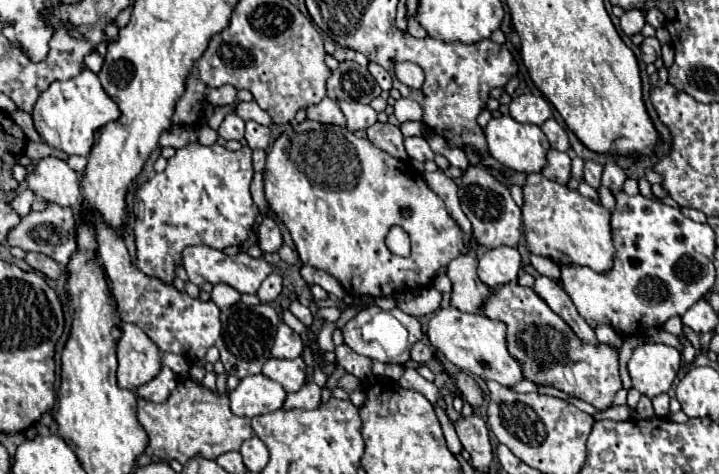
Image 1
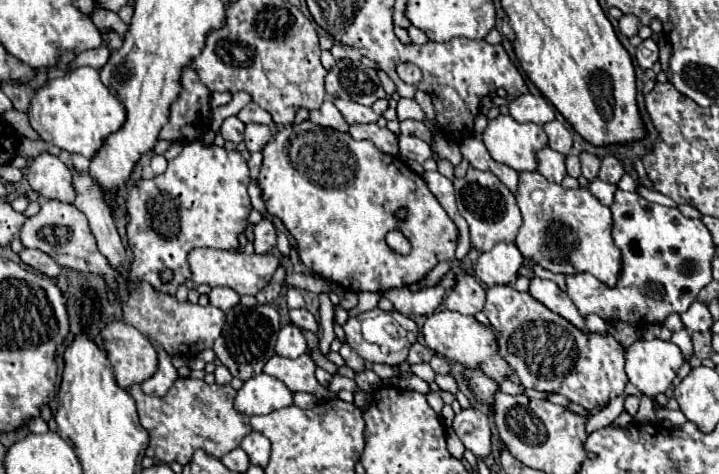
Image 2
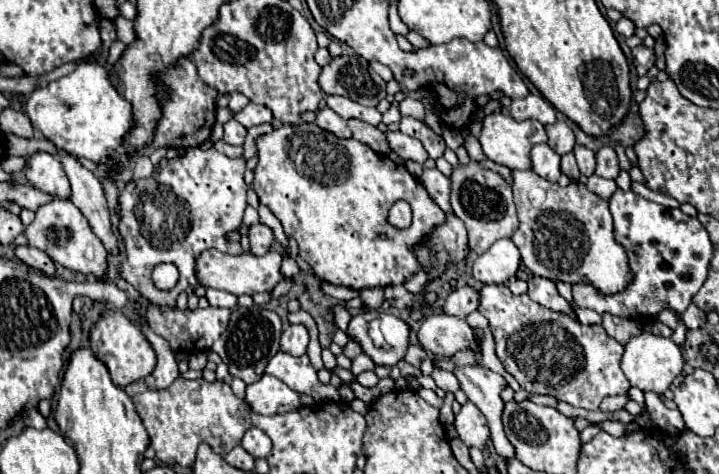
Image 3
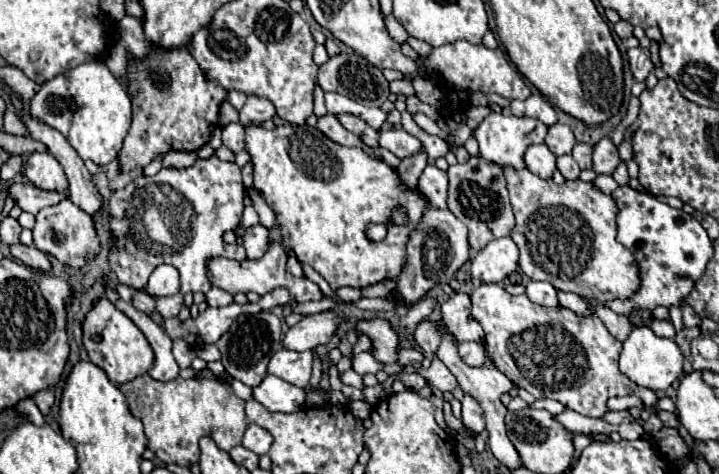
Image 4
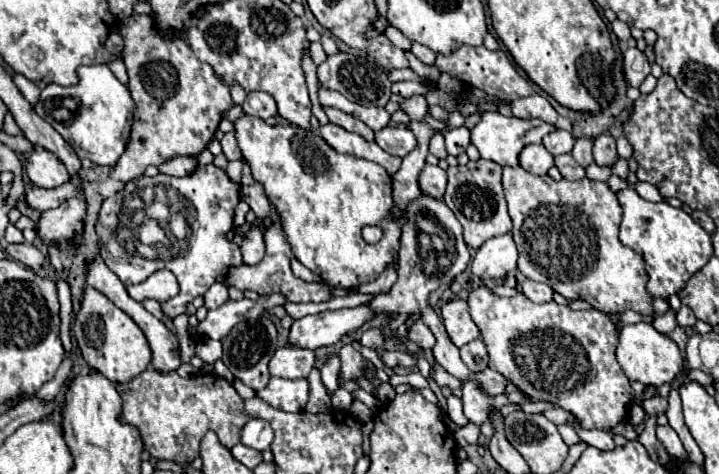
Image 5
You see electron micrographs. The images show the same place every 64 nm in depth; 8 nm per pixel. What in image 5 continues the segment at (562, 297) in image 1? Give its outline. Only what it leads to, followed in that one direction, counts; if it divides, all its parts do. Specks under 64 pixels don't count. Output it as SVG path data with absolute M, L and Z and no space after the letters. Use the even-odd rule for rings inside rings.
M526 278L522 284L520 284L520 290L526 298L530 298L532 302L536 304L544 304L544 302L552 302L554 300L554 290L548 286L548 284L542 284L542 282L534 282L530 278Z

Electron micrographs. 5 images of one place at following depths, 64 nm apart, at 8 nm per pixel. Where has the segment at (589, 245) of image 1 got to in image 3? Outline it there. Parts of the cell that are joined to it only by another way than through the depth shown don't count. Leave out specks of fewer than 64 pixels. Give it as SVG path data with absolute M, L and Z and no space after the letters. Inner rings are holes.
M514 170L514 202L518 208L520 226L512 236L512 242L522 254L522 264L526 270L530 270L534 276L542 276L548 280L564 280L568 284L576 282L592 282L602 294L616 294L626 288L626 284L632 280L628 258L624 248L614 240L612 230L612 214L608 210L608 202L600 196L592 194L584 184L572 182L570 186L562 188L556 182L548 182L540 178L534 170Z

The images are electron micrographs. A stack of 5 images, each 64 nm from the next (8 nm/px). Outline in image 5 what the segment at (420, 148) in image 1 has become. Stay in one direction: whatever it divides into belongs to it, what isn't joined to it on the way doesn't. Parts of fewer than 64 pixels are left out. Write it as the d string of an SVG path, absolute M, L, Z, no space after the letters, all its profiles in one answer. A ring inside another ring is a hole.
M386 126L376 132L376 144L386 152L404 158L416 148L416 136L406 126Z

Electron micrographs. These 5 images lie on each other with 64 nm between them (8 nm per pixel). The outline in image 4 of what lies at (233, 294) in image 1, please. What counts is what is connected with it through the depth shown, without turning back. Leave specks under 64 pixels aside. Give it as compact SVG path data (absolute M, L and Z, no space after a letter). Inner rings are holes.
M210 288L208 292L206 292L206 302L208 302L208 306L228 306L228 304L232 304L234 302L234 296L232 294L228 294L226 290L220 290L220 288Z

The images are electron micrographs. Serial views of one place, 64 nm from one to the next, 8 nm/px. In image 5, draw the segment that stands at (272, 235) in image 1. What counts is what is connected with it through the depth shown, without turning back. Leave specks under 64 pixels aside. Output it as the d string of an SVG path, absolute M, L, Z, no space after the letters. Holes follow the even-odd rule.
M252 226L246 234L244 234L244 240L242 240L242 256L244 256L244 262L246 264L258 264L262 258L264 258L264 232L260 226Z

